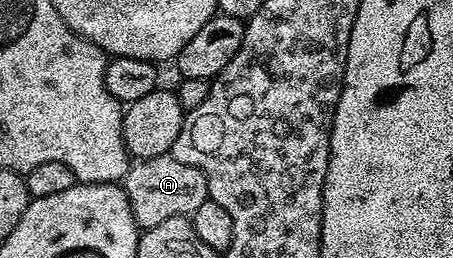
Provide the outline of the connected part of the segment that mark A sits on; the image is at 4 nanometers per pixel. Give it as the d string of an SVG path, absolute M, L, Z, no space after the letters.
M171 153L153 159L141 159L129 166L122 186L130 201L130 209L141 229L147 229L167 221L169 217L191 216L198 205L208 199L208 182L202 172L186 161L178 161Z

